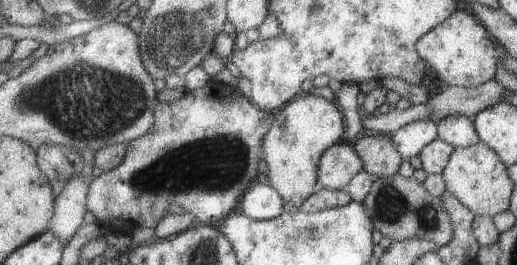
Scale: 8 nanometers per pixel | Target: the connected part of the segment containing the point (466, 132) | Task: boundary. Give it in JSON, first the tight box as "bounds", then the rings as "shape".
{"bounds":[435,115,479,147],"shape":[[[465,115],[446,116],[435,122],[437,137],[452,147],[468,147],[479,141],[472,119]]]}

